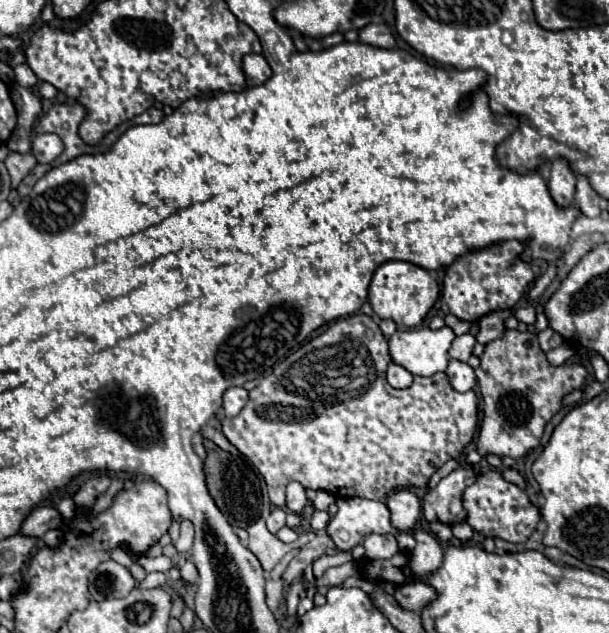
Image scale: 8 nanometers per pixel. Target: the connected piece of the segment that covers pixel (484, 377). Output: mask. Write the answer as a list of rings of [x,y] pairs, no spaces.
[[[507,330],[503,338],[497,338],[485,346],[475,374],[483,396],[483,426],[477,436],[479,454],[523,458],[539,446],[545,424],[561,408],[561,398],[571,390],[583,388],[587,368],[581,362],[551,366],[535,334]]]

